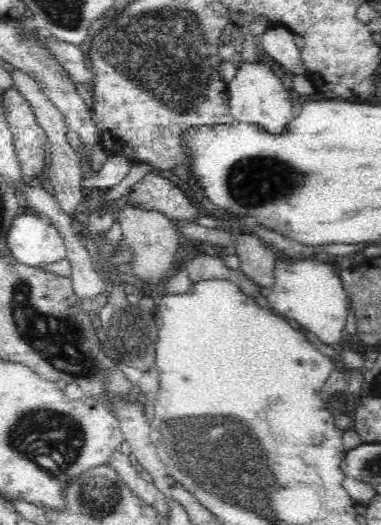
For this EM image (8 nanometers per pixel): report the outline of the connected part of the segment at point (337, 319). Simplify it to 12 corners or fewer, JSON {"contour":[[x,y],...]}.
{"contour":[[279,258],[269,305],[325,345],[348,295],[335,261]]}

